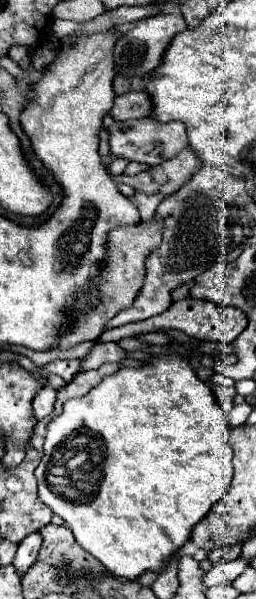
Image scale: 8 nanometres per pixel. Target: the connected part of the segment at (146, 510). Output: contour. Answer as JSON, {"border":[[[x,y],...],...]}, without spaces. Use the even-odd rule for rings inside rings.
{"border":[[[167,355],[167,357],[157,357],[153,359],[149,365],[133,369],[133,367],[123,367],[121,373],[115,373],[111,377],[105,377],[95,389],[91,389],[87,395],[83,397],[75,397],[71,401],[67,401],[63,405],[63,413],[59,417],[55,417],[49,425],[47,425],[47,437],[45,437],[45,455],[39,463],[39,467],[35,469],[35,477],[39,483],[39,499],[51,507],[51,511],[55,515],[59,515],[67,527],[71,527],[77,543],[91,553],[113,577],[123,577],[129,581],[137,581],[139,575],[151,571],[151,573],[161,573],[165,569],[165,565],[179,553],[179,549],[191,539],[191,531],[197,525],[197,521],[207,515],[207,511],[211,509],[211,505],[215,505],[223,493],[229,489],[231,485],[231,477],[233,477],[233,451],[227,445],[227,437],[229,437],[229,427],[227,427],[227,417],[221,413],[221,409],[215,403],[213,391],[207,383],[203,383],[193,367],[189,365],[189,361],[181,359],[179,355]],[[85,451],[89,455],[89,459],[69,471],[67,469],[67,461],[71,457],[75,457],[77,453]]]}

